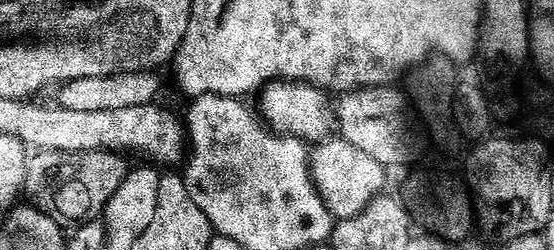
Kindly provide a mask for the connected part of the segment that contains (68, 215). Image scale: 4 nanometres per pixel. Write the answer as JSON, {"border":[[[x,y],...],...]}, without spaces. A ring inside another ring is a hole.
{"border":[[[39,151],[28,160],[25,169],[23,195],[28,206],[41,211],[48,219],[55,221],[63,229],[76,229],[82,224],[102,218],[105,206],[111,201],[131,172],[124,154],[116,151],[80,151],[79,153],[63,153],[62,151]]]}

